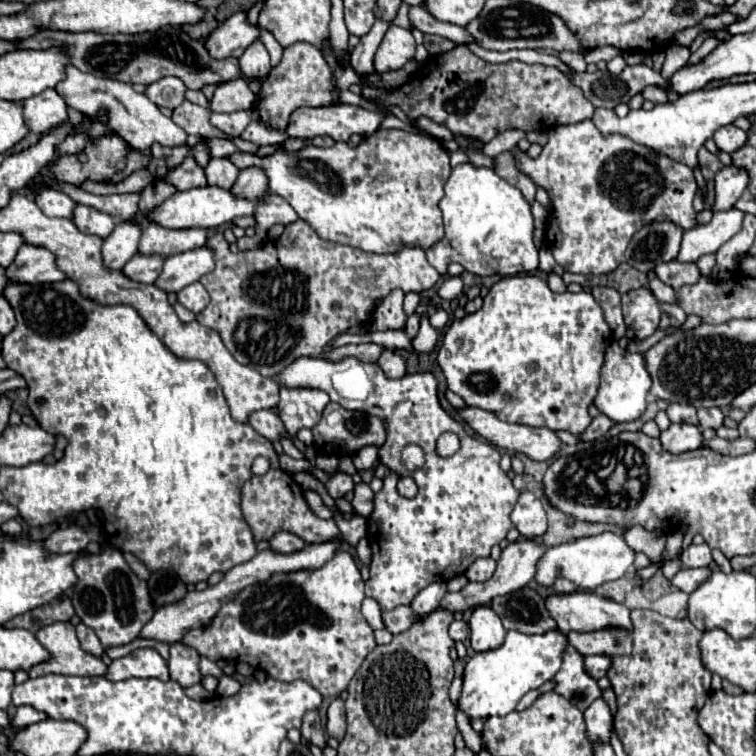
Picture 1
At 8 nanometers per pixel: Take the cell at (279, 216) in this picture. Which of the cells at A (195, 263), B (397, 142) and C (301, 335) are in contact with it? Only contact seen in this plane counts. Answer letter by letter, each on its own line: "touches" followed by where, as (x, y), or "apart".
A: apart
B: touches (287, 202)
C: touches (253, 249)

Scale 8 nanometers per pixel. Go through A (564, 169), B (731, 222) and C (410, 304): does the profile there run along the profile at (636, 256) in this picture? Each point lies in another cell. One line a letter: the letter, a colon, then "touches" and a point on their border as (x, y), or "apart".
A: touches (650, 223)
B: touches (679, 245)
C: apart

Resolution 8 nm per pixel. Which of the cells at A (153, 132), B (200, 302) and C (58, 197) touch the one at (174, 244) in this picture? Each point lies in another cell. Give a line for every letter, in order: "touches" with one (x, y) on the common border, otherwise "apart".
A: apart
B: apart
C: apart

